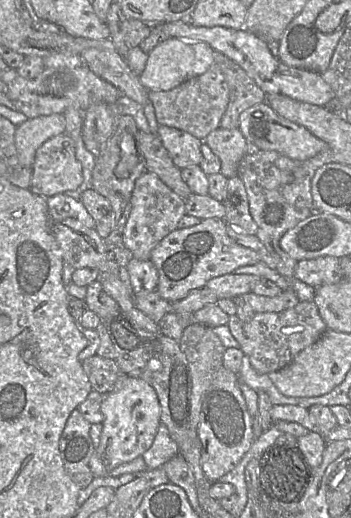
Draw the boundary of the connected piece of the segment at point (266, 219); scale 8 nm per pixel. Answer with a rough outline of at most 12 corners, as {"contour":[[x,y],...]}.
{"contour":[[274,150],[246,154],[238,167],[257,237],[292,281],[297,260],[280,239],[314,214],[283,197],[293,173]]}

